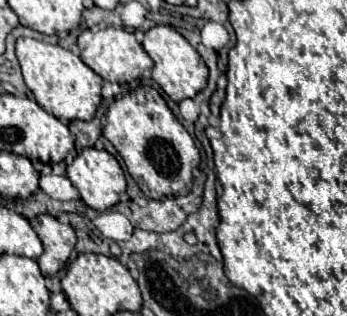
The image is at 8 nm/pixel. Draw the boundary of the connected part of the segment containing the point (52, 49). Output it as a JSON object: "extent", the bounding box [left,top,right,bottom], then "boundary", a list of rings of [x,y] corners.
{"extent":[16,30,102,120],"boundary":[[[64,30],[64,32],[58,32],[57,35],[45,35],[44,36],[54,36],[56,38],[56,42],[52,44],[52,42],[46,42],[46,40],[34,40],[34,38],[20,38],[20,40],[16,40],[16,56],[18,56],[18,62],[20,62],[20,66],[22,66],[22,76],[24,76],[24,82],[26,82],[26,86],[32,90],[32,94],[34,94],[34,98],[36,98],[36,102],[46,110],[46,112],[50,112],[50,114],[54,114],[56,118],[64,118],[64,120],[90,120],[92,116],[94,116],[94,112],[96,112],[96,106],[100,104],[100,88],[102,88],[102,78],[94,72],[94,70],[90,70],[76,54],[72,54],[70,50],[66,50],[62,46],[62,40],[65,37],[65,35],[68,35],[70,33],[70,30]]]}

